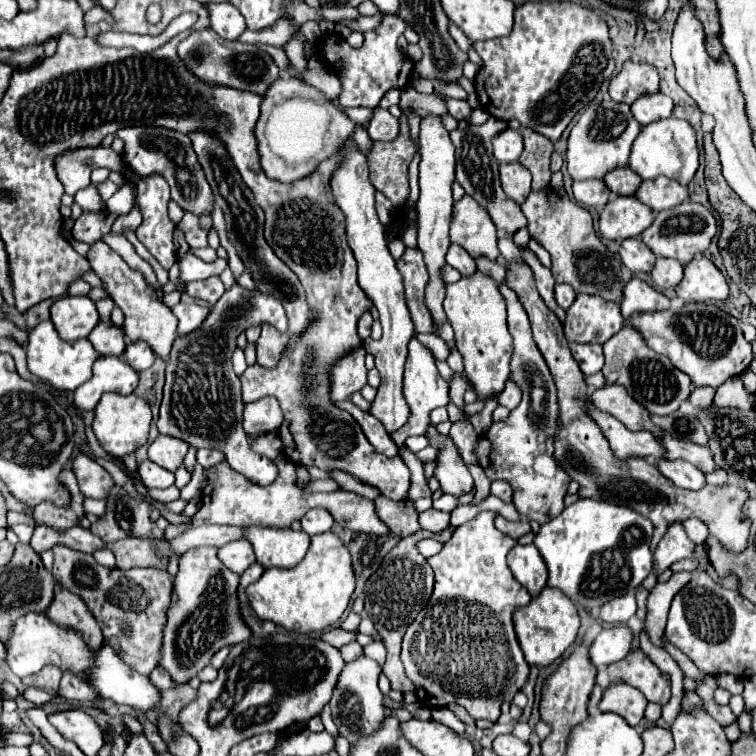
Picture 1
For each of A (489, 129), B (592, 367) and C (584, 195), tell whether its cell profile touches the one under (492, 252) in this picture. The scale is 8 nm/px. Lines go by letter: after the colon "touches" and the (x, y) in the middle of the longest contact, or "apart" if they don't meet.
A: touches (484, 208)
B: apart
C: apart

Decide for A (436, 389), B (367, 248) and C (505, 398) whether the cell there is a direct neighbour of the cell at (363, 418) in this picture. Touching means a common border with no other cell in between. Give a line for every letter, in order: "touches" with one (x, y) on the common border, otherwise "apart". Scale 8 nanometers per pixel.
A: touches (393, 440)
B: touches (379, 421)
C: apart

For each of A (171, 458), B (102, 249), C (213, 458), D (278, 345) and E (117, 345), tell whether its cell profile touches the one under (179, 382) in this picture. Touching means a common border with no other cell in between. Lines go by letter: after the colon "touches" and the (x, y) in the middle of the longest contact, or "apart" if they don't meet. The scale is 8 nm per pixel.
A: touches (176, 437)
B: touches (171, 348)
C: touches (213, 448)
D: touches (273, 327)
E: apart

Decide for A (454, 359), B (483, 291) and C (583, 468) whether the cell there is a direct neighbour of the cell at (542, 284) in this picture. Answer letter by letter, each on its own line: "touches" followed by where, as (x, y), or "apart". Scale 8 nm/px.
A: apart
B: apart
C: touches (539, 292)

